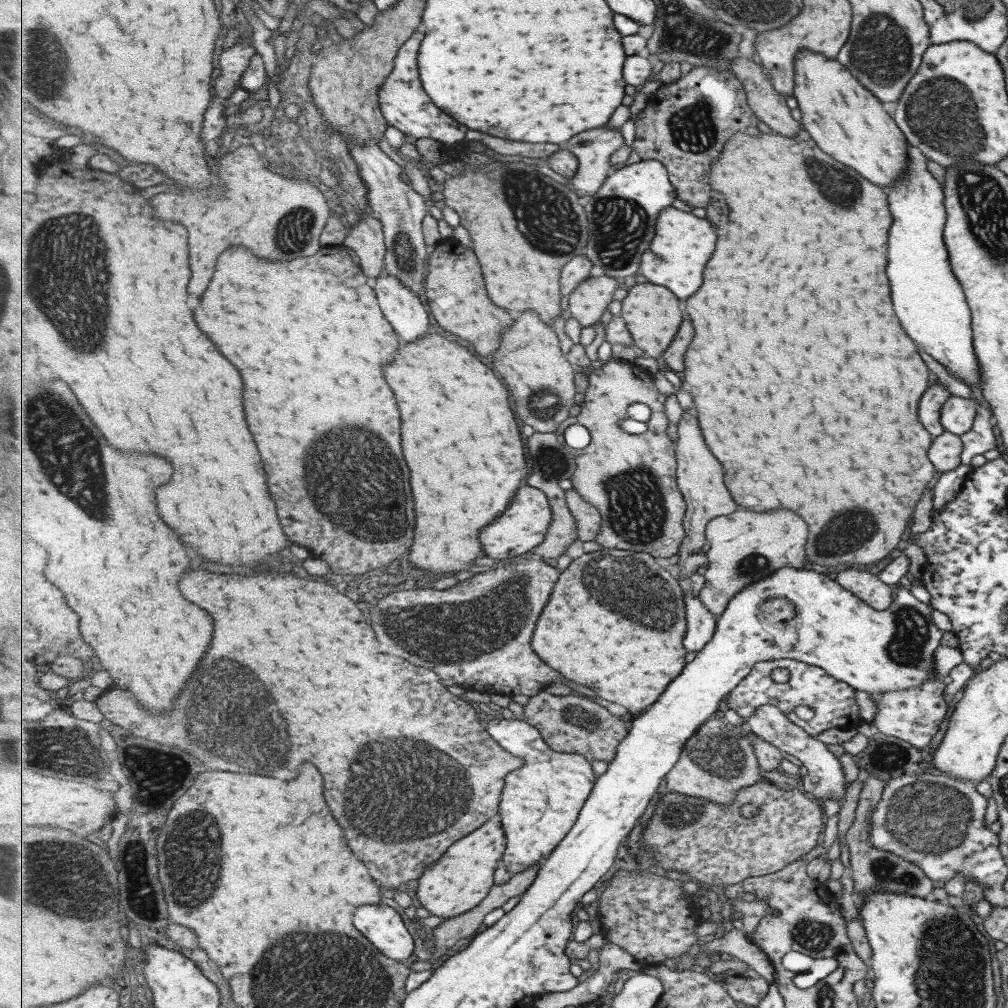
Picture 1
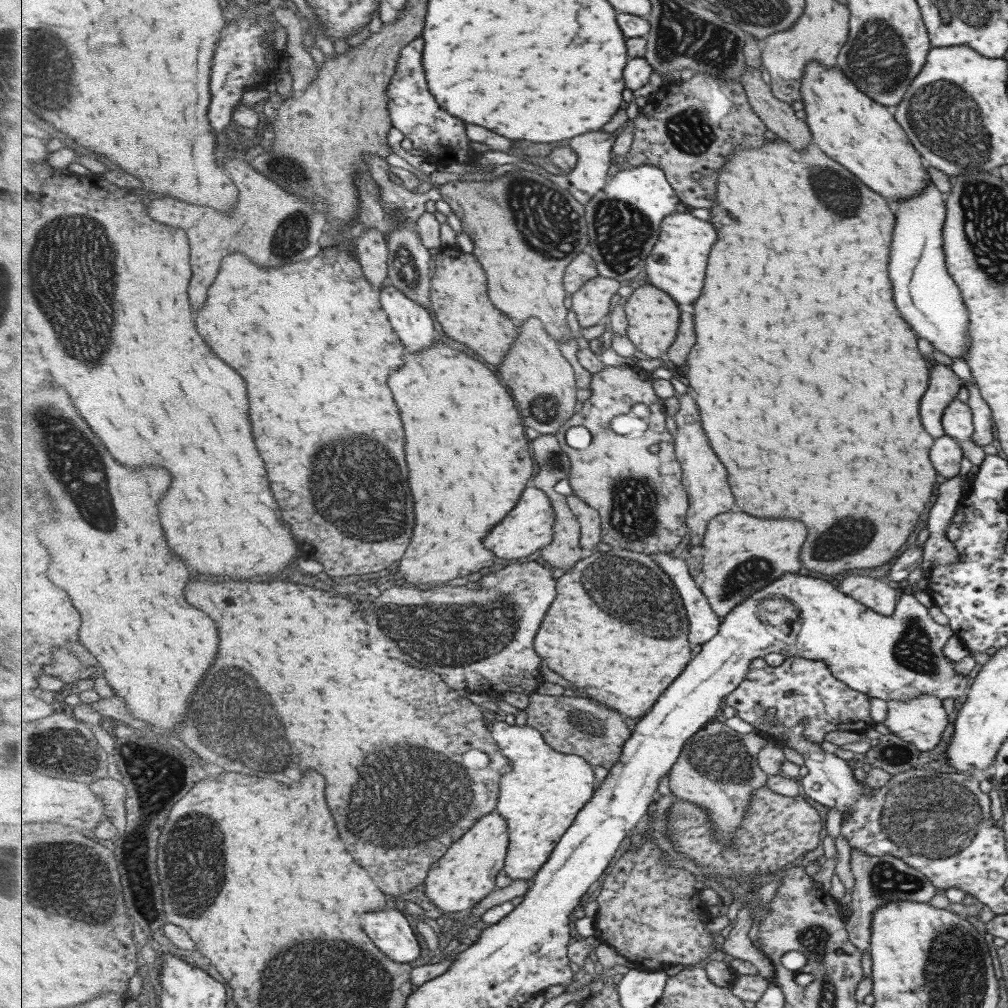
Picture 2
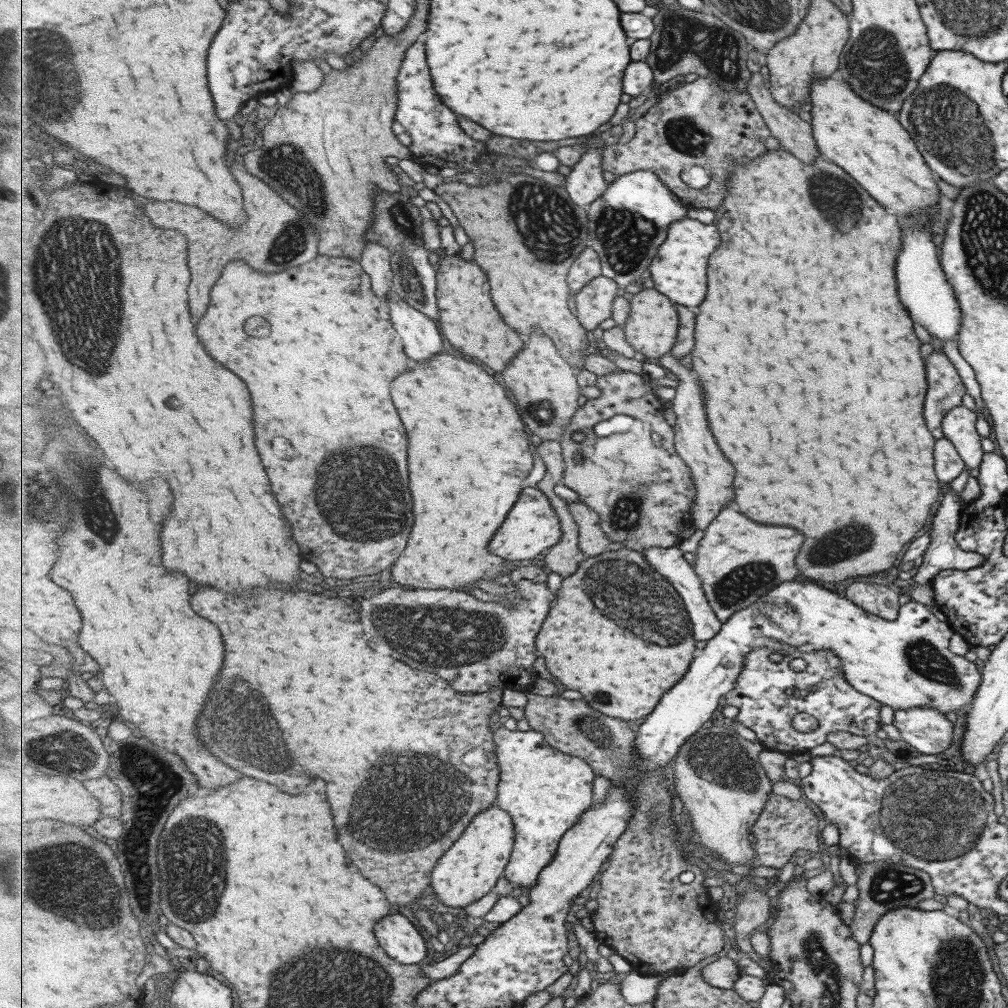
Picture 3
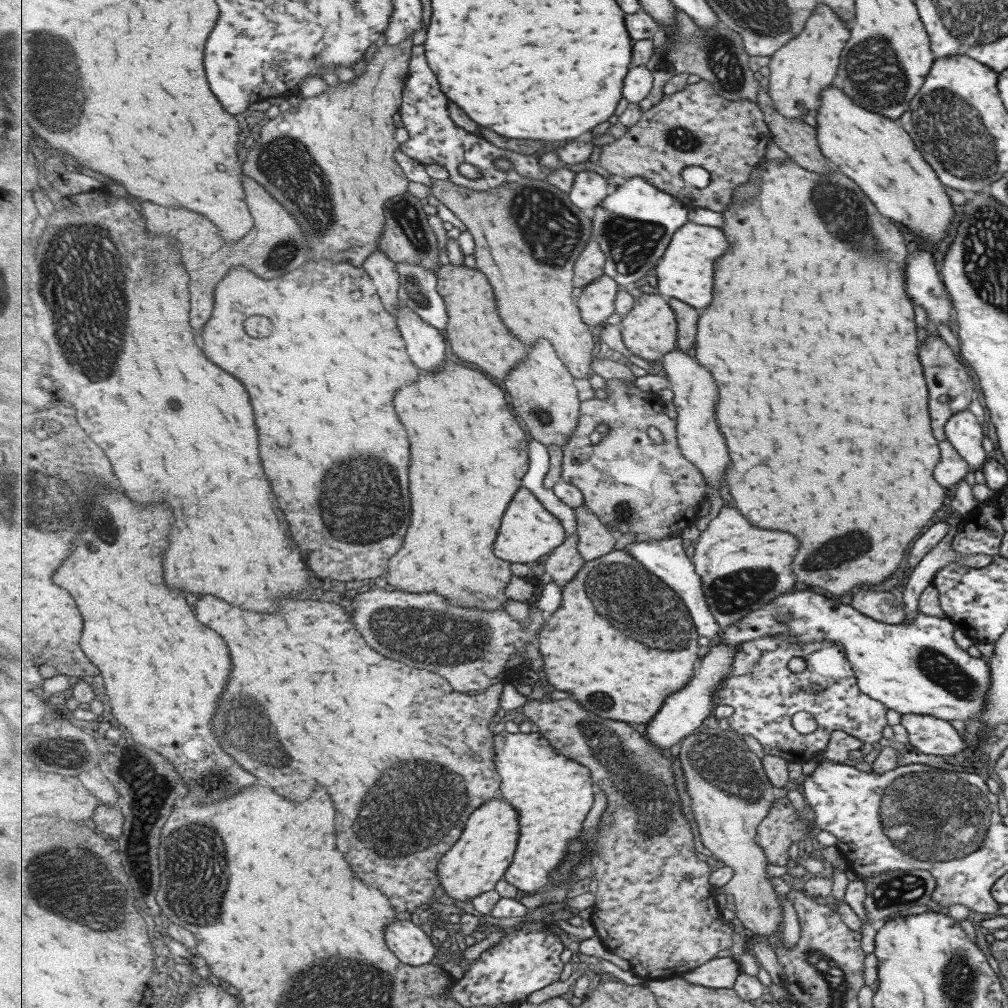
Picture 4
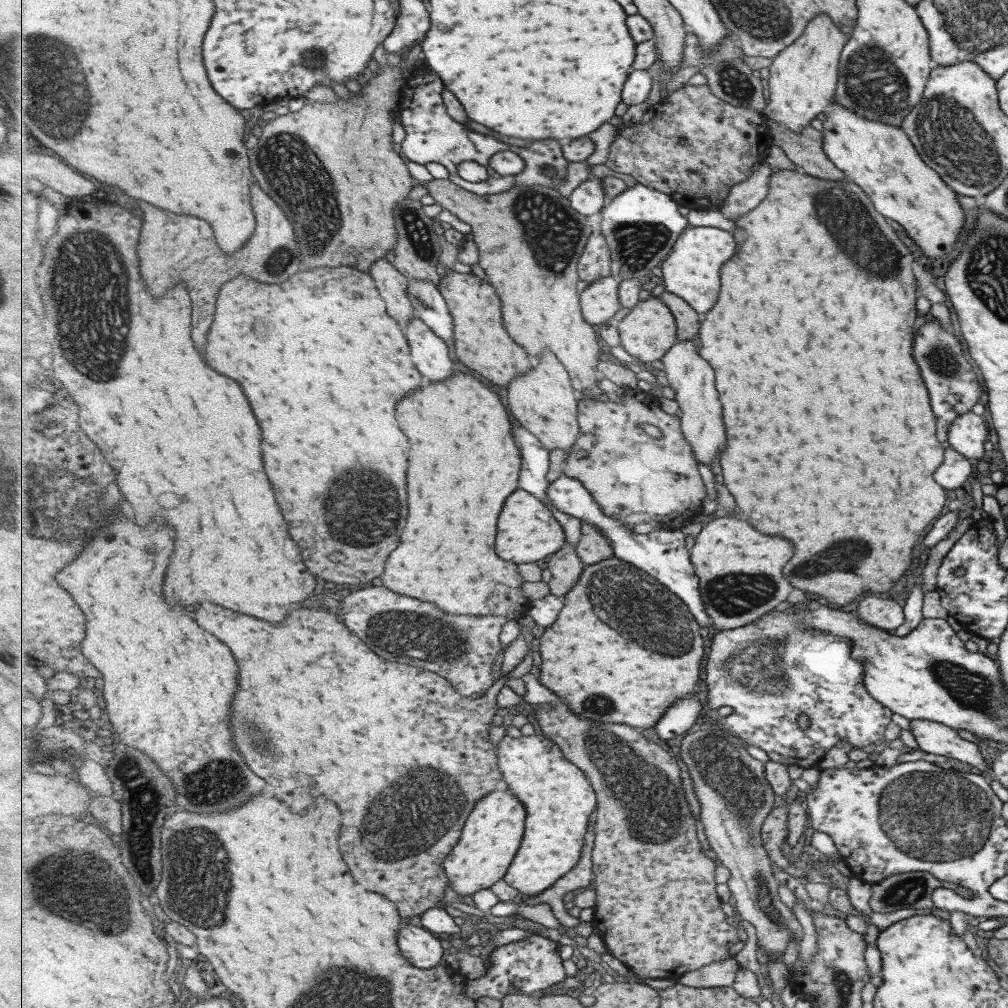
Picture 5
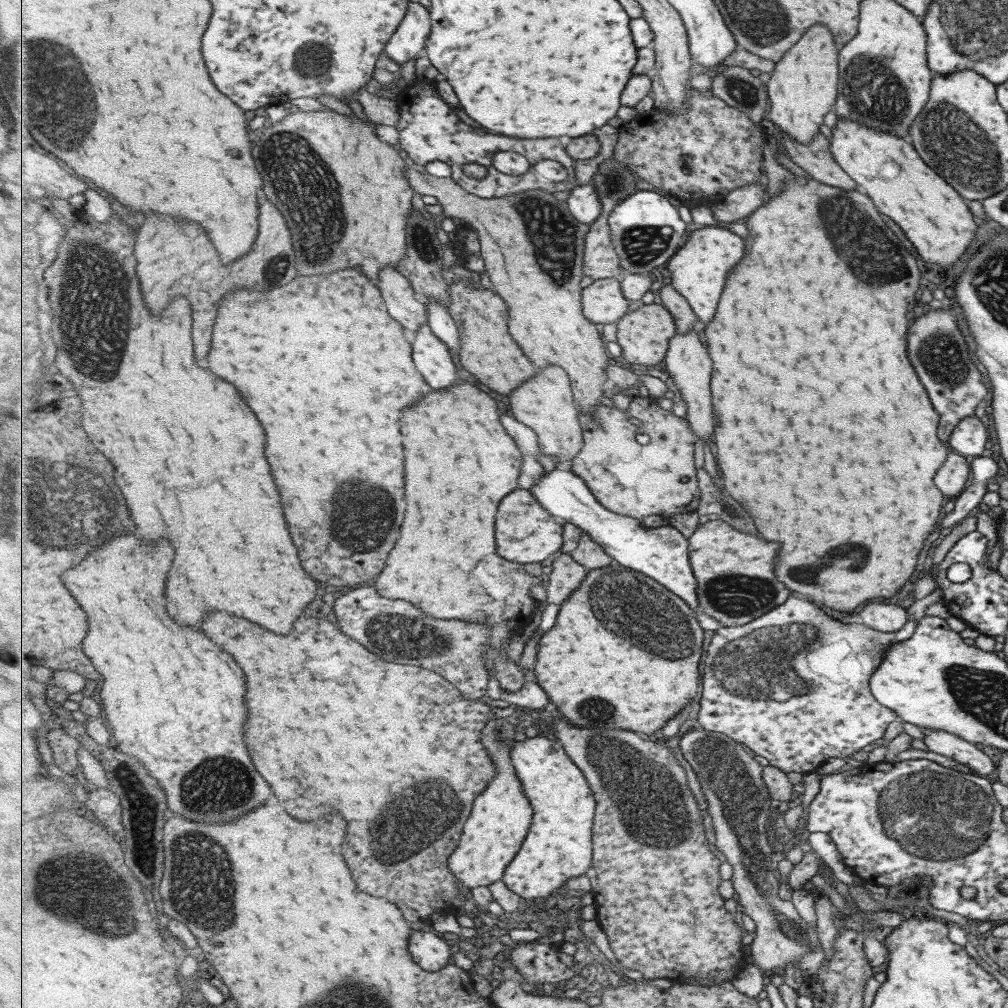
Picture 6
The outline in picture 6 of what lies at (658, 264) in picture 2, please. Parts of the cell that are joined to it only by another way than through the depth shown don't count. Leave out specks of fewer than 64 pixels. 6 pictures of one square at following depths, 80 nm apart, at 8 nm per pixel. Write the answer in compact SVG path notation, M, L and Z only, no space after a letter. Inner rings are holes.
M703 227L689 234L686 242L672 256L670 284L673 284L683 296L687 297L695 312L703 323L709 322L719 306L727 276L731 276L731 268L737 266L745 256L745 242L738 233L721 227Z

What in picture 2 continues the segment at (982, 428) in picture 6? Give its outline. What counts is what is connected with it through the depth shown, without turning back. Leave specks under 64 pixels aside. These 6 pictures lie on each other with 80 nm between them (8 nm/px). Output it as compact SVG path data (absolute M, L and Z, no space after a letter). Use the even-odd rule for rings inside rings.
M955 399L943 410L940 423L945 435L956 440L956 443L968 455L969 462L973 466L979 466L984 460L979 449L974 449L970 439L972 429L972 413L967 404Z

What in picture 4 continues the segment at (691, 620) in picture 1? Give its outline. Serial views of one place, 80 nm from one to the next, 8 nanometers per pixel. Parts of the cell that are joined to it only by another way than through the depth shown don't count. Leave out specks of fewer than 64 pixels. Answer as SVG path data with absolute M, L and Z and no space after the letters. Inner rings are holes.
M668 536L668 538L662 538L661 540L633 541L625 547L625 550L629 551L645 568L648 568L672 589L675 589L675 592L678 592L687 608L690 609L691 617L700 636L711 639L723 632L722 626L715 620L714 614L711 613L709 601L705 600L706 593L703 592L705 589L702 585L702 577L699 576L694 561L685 554L681 537Z

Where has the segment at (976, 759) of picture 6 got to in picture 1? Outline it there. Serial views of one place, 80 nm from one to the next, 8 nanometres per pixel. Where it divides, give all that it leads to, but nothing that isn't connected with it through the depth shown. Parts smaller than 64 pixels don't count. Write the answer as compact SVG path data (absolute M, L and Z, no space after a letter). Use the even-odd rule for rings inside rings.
M939 645L935 648L932 656L934 677L914 687L869 694L869 698L876 706L874 718L869 723L871 728L881 734L904 740L911 746L915 746L915 748L926 746L931 740L931 736L939 728L939 722L945 718L945 712L947 712L947 704L943 701L941 694L945 682L948 681L947 673L961 662L962 656L958 647Z

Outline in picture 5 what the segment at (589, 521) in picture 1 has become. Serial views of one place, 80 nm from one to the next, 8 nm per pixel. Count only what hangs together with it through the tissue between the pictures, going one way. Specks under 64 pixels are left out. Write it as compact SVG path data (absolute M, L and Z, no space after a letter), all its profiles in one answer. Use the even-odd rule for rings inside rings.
M582 522L582 537L577 546L578 555L587 566L607 560L614 556L615 549L611 541L597 526Z

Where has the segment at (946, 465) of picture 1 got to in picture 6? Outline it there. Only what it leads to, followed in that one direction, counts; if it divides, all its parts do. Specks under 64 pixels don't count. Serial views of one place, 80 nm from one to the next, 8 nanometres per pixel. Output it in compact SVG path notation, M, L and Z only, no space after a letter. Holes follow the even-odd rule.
M949 449L949 454L941 468L933 476L933 484L947 496L947 500L954 500L956 494L960 494L963 484L970 475L969 464L964 456L958 455Z

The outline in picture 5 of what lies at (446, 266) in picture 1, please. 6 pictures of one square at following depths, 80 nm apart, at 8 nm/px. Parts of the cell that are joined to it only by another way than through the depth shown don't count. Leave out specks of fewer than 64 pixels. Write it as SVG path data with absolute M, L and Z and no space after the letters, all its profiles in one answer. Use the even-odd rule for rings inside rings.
M442 270L442 281L438 288L446 298L454 320L454 348L460 362L499 386L507 386L515 376L531 372L534 359L513 340L506 329L503 303L489 280L485 281L473 273Z

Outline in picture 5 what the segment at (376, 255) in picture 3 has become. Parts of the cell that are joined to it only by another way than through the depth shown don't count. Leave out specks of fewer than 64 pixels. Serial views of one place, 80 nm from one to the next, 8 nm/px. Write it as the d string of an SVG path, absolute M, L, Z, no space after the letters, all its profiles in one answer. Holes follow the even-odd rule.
M385 257L375 261L371 274L375 276L375 282L379 284L383 298L387 300L387 308L391 316L395 316L395 320L399 320L403 328L407 328L409 320L417 317L407 294L407 288L409 288L407 276Z

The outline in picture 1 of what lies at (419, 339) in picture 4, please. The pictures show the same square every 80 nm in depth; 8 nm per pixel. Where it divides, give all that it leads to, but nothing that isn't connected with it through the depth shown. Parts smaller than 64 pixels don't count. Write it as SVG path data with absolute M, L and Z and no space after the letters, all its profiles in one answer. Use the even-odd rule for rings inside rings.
M383 272L372 281L375 292L379 292L381 308L395 326L395 330L407 340L413 342L429 332L429 312L419 300L419 295L408 287L399 277Z

